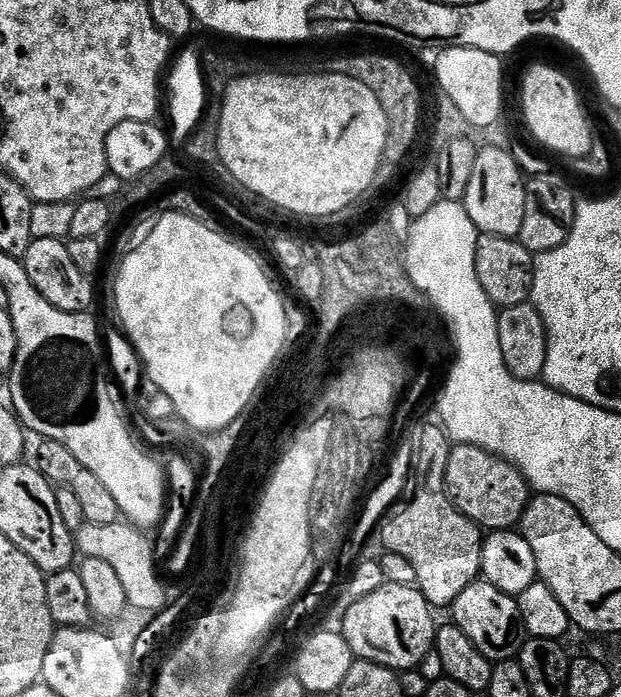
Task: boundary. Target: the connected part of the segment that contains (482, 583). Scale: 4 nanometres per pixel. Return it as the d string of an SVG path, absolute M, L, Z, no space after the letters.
M483 578L466 586L466 590L458 594L458 598L450 606L450 612L456 615L457 626L468 635L467 643L485 661L515 660L530 639L519 599L498 590L498 586Z

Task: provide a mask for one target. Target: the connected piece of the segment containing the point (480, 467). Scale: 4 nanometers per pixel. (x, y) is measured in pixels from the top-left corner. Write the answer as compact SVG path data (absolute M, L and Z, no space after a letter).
M456 444L448 459L446 487L457 510L484 530L512 530L528 509L530 485L524 475L501 456L473 444Z

